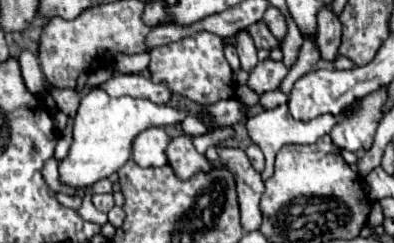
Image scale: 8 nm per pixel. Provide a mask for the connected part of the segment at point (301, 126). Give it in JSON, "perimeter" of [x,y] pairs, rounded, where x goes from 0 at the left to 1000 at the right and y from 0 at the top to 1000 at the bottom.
{"perimeter":[[[901,407],[901,424],[881,432],[860,473],[810,473],[810,490],[789,490],[789,498],[754,498],[739,481],[728,432],[708,432],[703,449],[688,449],[688,457],[673,457],[673,465],[657,465],[647,481],[632,481],[627,490],[627,539],[637,556],[637,572],[662,605],[668,638],[673,638],[673,695],[662,712],[668,737],[683,737],[693,720],[693,663],[698,663],[698,638],[703,621],[718,605],[718,597],[734,597],[734,588],[759,588],[759,597],[789,597],[799,588],[805,572],[815,572],[820,556],[830,556],[850,506],[865,506],[871,490],[881,490],[881,473],[891,473],[891,457],[901,457],[901,440],[916,424],[916,407]]]}

